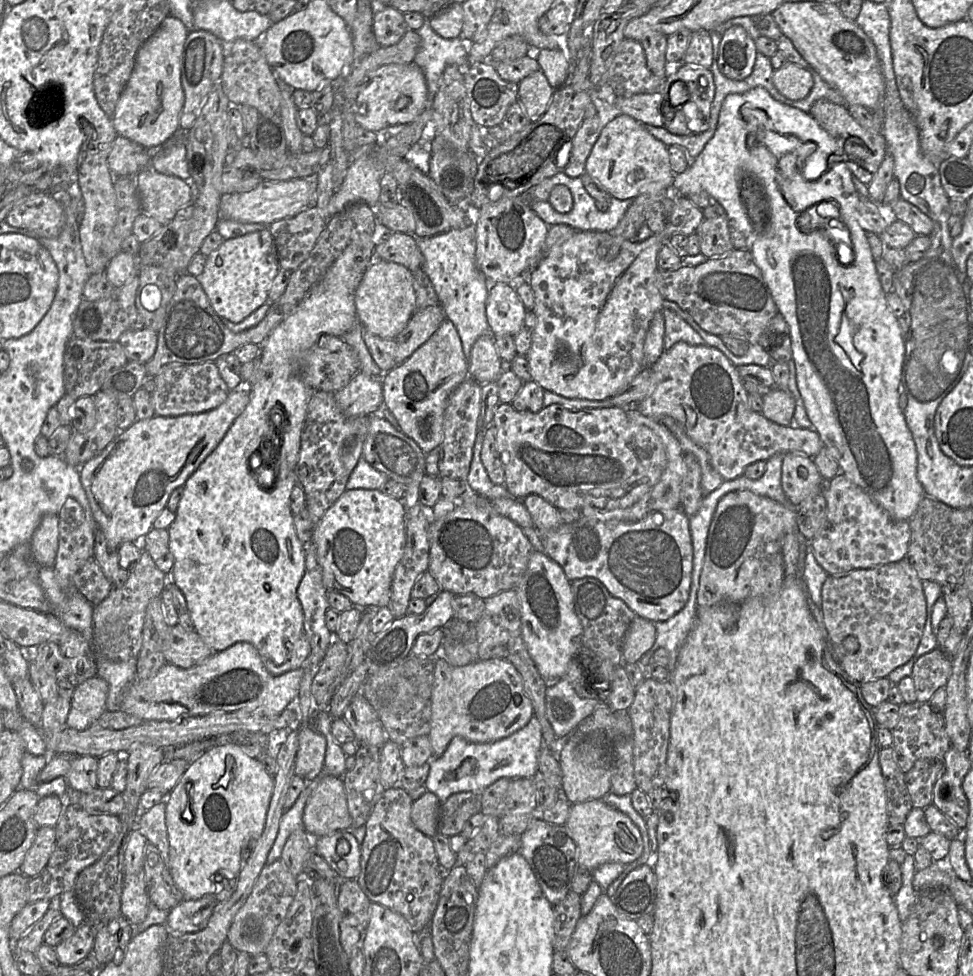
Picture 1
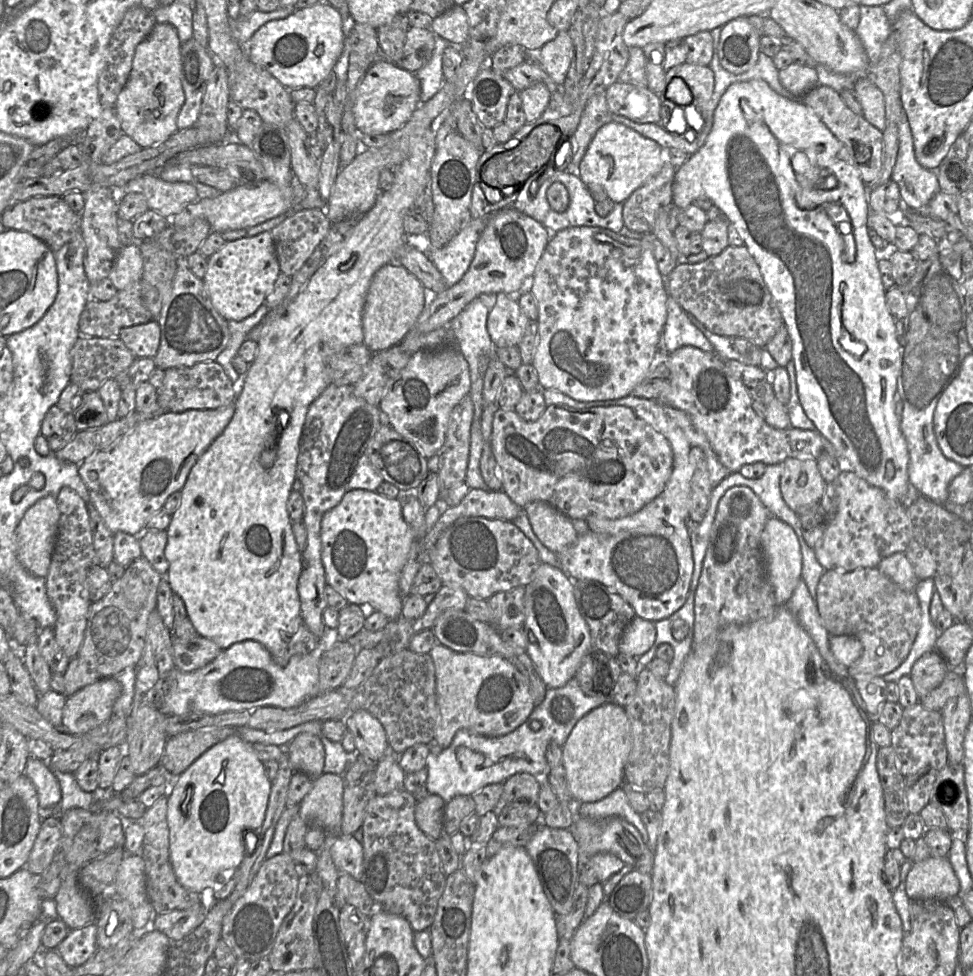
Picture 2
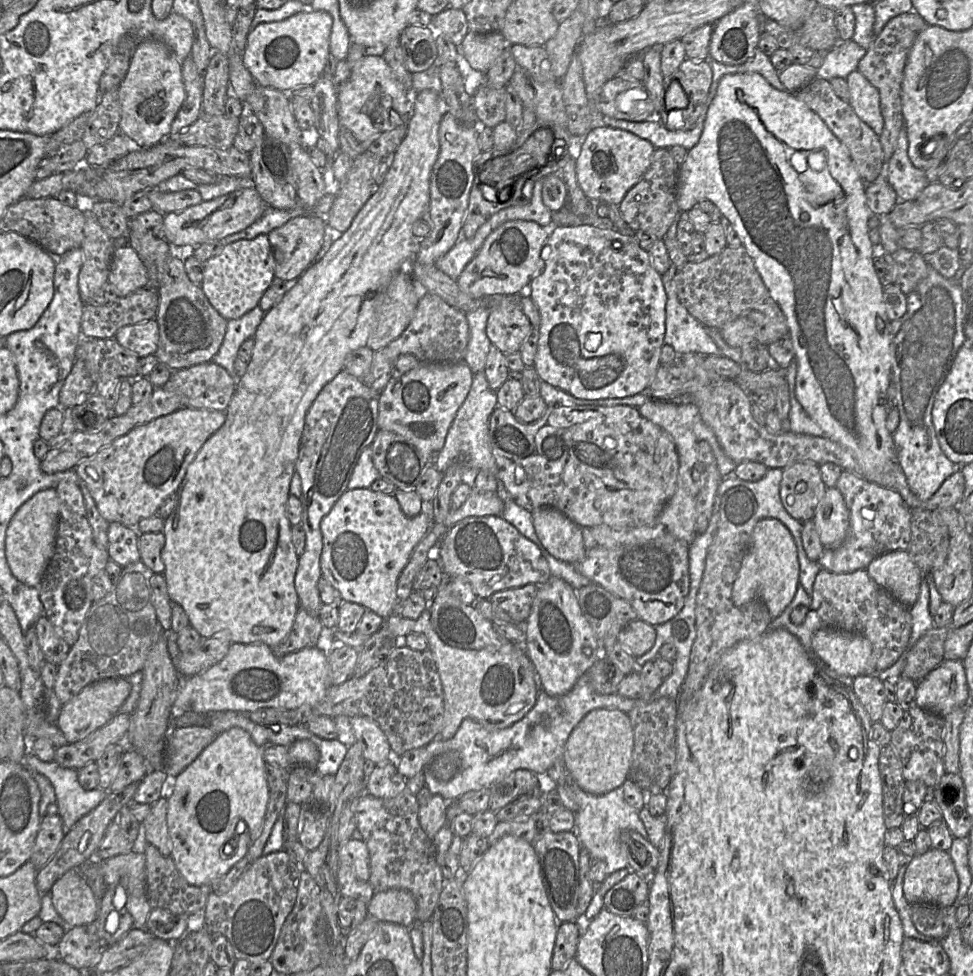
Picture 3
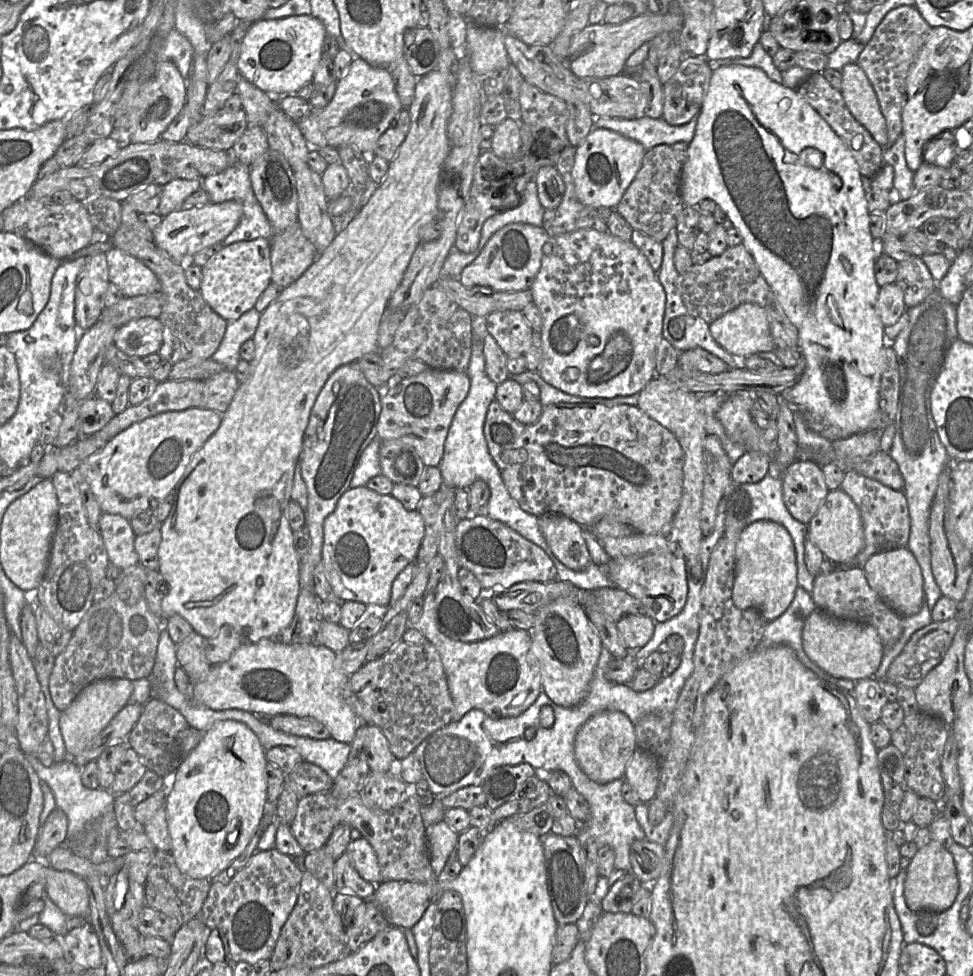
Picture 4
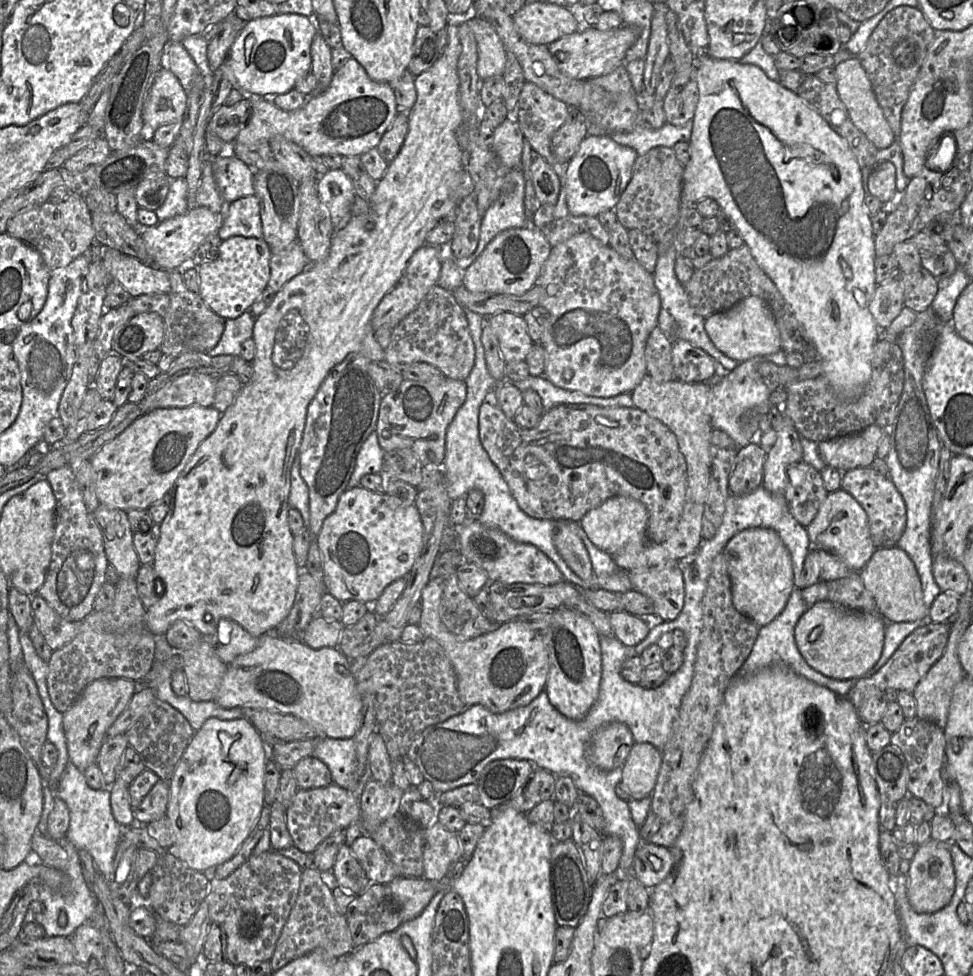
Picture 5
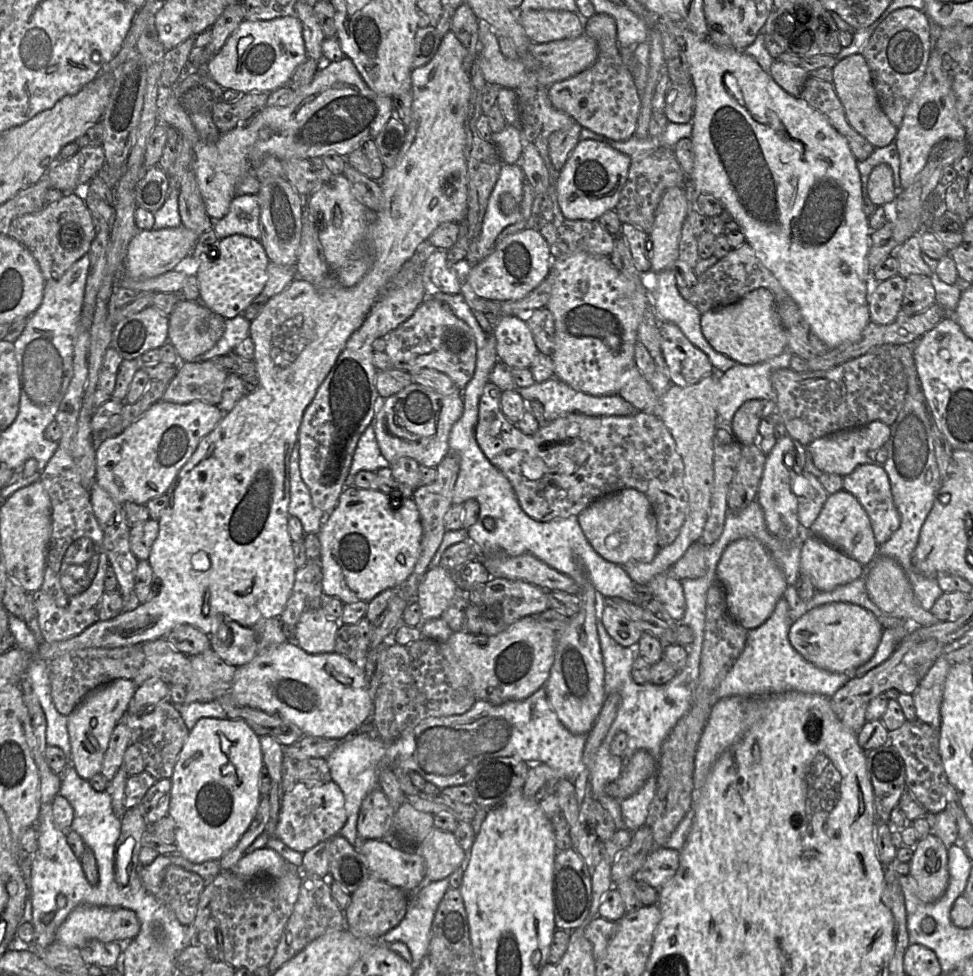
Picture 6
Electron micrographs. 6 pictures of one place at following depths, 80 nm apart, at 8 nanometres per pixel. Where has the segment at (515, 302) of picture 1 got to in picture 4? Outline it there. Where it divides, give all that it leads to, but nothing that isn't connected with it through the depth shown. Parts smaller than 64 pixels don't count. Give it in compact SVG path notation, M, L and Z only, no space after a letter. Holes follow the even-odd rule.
M517 310L490 313L486 327L508 358L524 356L534 333L523 313Z

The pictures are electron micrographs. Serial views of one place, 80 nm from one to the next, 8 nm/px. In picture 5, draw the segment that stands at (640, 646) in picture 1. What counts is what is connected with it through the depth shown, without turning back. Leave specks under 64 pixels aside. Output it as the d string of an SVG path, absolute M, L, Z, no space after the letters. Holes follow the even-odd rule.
M626 611L609 614L613 635L626 646L636 646L649 634L650 625L642 618Z

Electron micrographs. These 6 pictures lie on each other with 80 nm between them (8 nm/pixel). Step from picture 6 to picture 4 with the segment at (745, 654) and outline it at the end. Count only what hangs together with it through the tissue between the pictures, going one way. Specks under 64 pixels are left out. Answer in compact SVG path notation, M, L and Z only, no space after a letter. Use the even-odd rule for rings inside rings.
M798 586L793 601L787 610L781 616L767 624L758 648L768 648L776 645L789 646L794 650L803 665L820 678L849 692L853 692L856 682L830 676L811 661L804 651L802 642L804 622L816 609L818 608L814 603L812 595Z

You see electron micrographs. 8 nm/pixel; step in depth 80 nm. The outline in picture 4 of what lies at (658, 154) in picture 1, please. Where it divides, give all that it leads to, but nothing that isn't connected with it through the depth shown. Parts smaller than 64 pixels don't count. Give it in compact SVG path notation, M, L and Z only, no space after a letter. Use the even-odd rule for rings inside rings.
M593 128L575 153L572 177L578 199L595 209L615 208L639 171L646 151L642 144L617 132Z

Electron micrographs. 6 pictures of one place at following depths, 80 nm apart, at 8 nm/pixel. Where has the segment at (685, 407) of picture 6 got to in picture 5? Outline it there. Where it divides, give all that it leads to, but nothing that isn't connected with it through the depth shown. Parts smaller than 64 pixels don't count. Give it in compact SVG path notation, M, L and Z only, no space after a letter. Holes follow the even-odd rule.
M646 375L630 393L634 407L661 421L676 436L679 449L684 455L686 473L685 505L680 522L673 535L664 543L628 545L611 555L618 567L628 573L637 569L649 569L664 565L667 561L678 560L694 555L703 542L703 514L709 491L711 474L711 390L709 382L685 383L678 380L659 383Z

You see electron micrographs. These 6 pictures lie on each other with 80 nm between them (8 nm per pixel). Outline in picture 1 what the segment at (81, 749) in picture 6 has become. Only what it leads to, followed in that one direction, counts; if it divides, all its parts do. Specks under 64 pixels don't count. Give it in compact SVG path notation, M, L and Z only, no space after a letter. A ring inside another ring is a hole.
M97 675L75 686L66 726L83 730L94 723L106 710L107 693L106 681Z

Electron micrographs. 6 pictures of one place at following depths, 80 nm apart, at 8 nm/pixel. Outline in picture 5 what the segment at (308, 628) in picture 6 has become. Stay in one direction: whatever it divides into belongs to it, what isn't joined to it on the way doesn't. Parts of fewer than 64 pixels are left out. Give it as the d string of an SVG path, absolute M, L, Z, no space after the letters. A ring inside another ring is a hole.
M319 614L306 627L302 642L312 649L337 648L343 627L339 620L327 620Z

